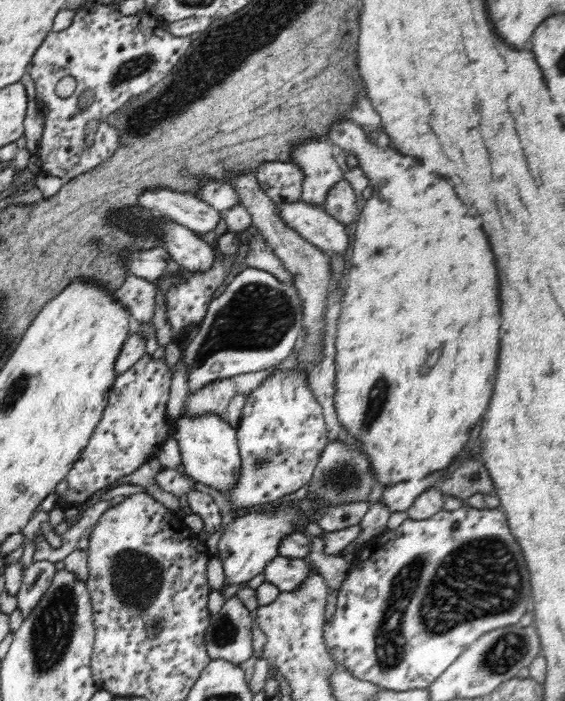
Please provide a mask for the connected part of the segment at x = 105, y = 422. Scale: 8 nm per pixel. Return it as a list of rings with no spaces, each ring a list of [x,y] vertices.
[[[143,355],[126,372],[114,379],[101,417],[86,448],[66,478],[62,478],[55,488],[60,509],[83,504],[94,492],[133,472],[156,456],[159,446],[171,438],[173,422],[167,425],[164,420],[169,386],[168,367],[163,360],[153,361],[150,355]]]

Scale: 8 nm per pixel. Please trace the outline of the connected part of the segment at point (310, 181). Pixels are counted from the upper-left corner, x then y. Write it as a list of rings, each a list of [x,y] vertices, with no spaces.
[[[314,135],[298,141],[289,152],[288,161],[303,174],[302,200],[323,206],[326,191],[343,178],[332,145],[322,135]]]

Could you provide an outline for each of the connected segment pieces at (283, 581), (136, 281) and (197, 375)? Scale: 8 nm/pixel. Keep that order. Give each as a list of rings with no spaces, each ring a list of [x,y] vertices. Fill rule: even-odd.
[[[276,555],[261,570],[264,583],[274,584],[282,592],[292,592],[307,577],[307,564],[301,558]]]
[[[126,275],[113,292],[113,300],[121,304],[139,323],[150,322],[157,310],[155,283],[134,275]]]
[[[246,268],[246,270],[242,270],[234,274],[225,287],[212,299],[212,302],[210,302],[209,307],[207,308],[207,313],[205,314],[203,321],[200,323],[200,326],[194,331],[193,335],[191,335],[181,345],[181,362],[184,365],[184,372],[186,372],[186,380],[189,390],[196,392],[205,384],[208,384],[213,380],[234,376],[235,374],[242,374],[262,369],[274,369],[275,364],[280,362],[283,358],[286,358],[286,355],[290,354],[290,351],[297,343],[301,330],[303,329],[303,310],[303,301],[299,297],[294,284],[280,282],[269,272],[258,270],[256,268]]]

